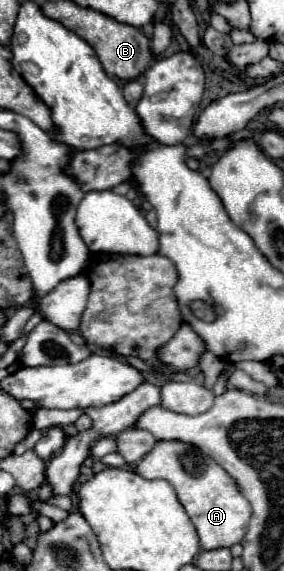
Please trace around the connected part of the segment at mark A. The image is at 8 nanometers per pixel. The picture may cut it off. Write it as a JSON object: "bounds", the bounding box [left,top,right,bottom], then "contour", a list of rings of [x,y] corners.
{"bounds":[134,440,252,550],"contour":[[[158,440],[156,446],[136,464],[134,472],[142,478],[162,478],[174,486],[180,504],[196,526],[202,550],[230,548],[242,542],[252,508],[238,492],[230,474],[212,458],[202,454],[196,446],[176,440]]]}

